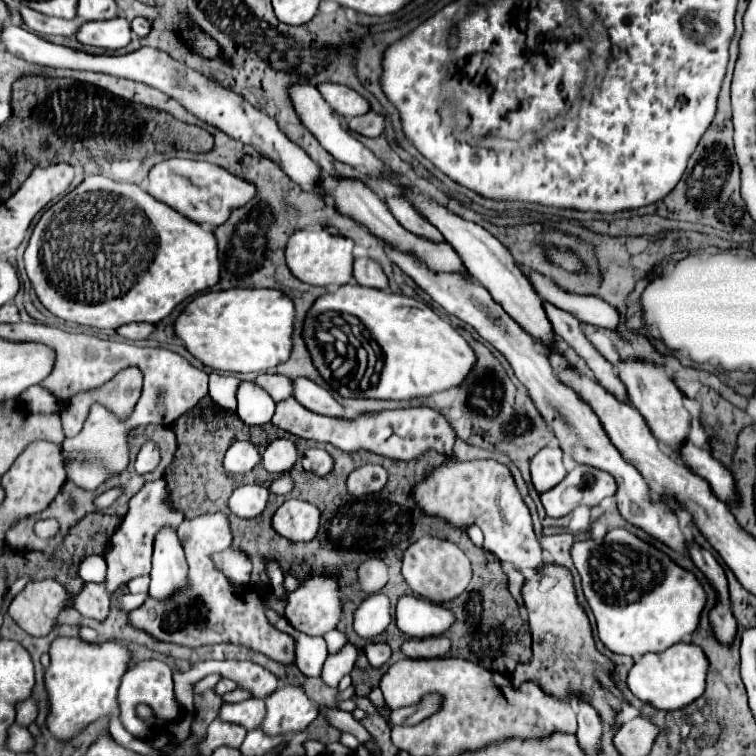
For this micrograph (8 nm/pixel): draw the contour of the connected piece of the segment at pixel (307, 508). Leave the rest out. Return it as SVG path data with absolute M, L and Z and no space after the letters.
M284 501L274 517L272 527L292 543L309 542L316 537L320 525L320 511L306 501Z

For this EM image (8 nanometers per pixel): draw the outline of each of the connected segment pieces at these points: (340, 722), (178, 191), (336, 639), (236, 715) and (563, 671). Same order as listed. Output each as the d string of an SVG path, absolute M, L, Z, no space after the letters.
M322 709L326 719L340 731L350 731L362 745L370 743L372 741L372 735L366 731L366 727L352 717L352 713L346 713L346 711L340 711L340 709Z
M166 159L154 165L148 175L146 191L182 213L184 217L210 227L222 225L234 209L244 207L244 203L252 201L258 193L254 183L246 183L246 179L238 179L236 175L228 173L218 165L192 159Z
M330 631L328 635L324 635L324 639L326 639L326 643L328 643L328 651L330 651L330 653L338 653L338 651L348 643L346 635L340 633L340 631Z
M248 699L242 703L224 703L220 709L220 719L244 725L246 729L258 729L264 719L264 699Z
M552 563L542 567L542 571L538 571L534 579L526 581L526 585L522 587L522 597L528 609L534 657L528 663L516 667L510 677L512 685L520 687L524 681L532 681L552 697L580 697L582 701L590 703L598 711L598 715L602 715L602 721L614 725L618 711L608 703L606 689L594 673L596 663L602 673L612 679L614 675L610 675L610 671L614 671L614 663L606 655L598 653L594 645L592 627L584 609L576 601L570 571Z

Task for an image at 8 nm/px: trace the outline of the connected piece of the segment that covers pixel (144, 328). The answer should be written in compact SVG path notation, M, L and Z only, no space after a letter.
M134 323L134 325L122 325L118 329L118 335L122 335L124 339L130 339L130 341L138 341L138 339L146 339L152 331L154 331L156 325L152 323Z

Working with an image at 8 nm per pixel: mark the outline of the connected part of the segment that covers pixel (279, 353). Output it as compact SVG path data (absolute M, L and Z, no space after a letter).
M228 289L198 295L174 323L178 339L204 365L218 371L266 371L290 357L294 301L278 289Z

